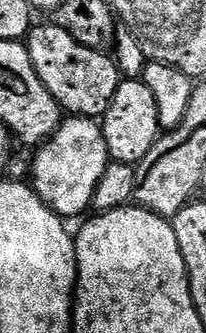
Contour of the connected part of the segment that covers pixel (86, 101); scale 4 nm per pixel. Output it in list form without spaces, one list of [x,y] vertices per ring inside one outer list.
[[[56,22],[39,24],[30,27],[27,47],[43,86],[47,86],[47,90],[66,113],[90,118],[104,116],[123,79],[117,71],[114,57],[75,42],[75,38],[71,38],[71,34],[67,34],[67,30],[63,30]]]

